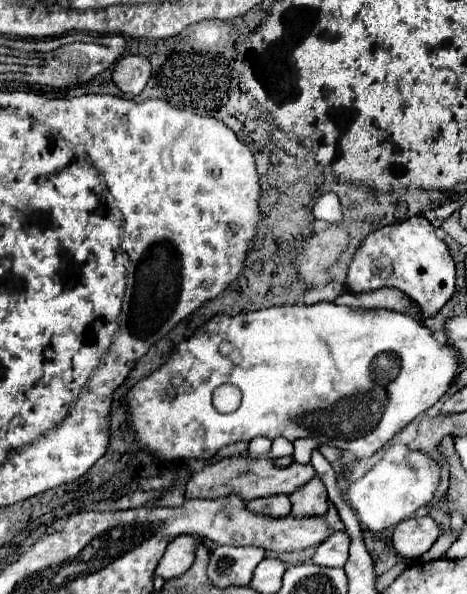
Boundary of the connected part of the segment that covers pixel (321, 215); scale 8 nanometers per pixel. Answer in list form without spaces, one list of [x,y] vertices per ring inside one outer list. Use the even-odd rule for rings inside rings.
[[[332,192],[324,194],[324,196],[316,202],[316,206],[314,206],[312,212],[314,212],[314,218],[316,218],[316,220],[324,220],[324,222],[328,222],[328,224],[338,224],[338,226],[340,226],[342,220],[344,220],[340,200],[338,200],[338,196],[332,194]]]

